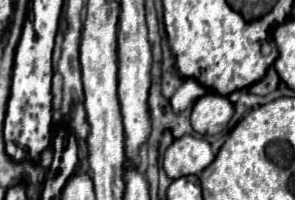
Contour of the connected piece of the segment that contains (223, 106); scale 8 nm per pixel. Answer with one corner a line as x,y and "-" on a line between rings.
206,93
194,103
190,123
192,129
200,135
218,135
232,119
232,113
234,107
228,97
218,93

